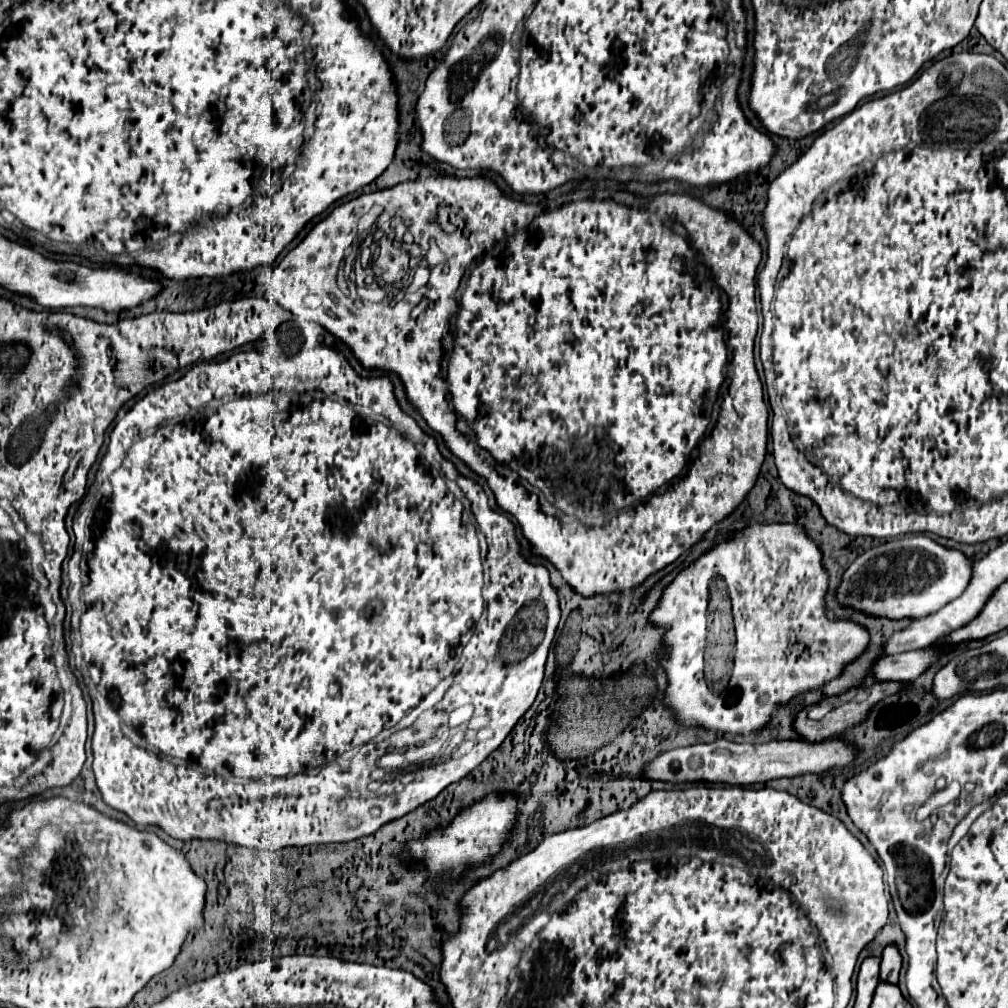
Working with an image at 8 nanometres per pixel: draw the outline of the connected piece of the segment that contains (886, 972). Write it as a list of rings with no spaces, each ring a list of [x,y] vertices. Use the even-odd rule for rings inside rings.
[[[894,945],[886,947],[884,955],[882,955],[882,963],[880,963],[880,981],[896,985],[900,967],[902,967],[902,957],[900,957],[898,949]]]

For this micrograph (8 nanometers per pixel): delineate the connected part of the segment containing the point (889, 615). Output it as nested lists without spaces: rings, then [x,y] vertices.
[[[906,535],[870,547],[856,557],[844,571],[836,587],[836,601],[842,607],[862,611],[870,617],[886,619],[918,619],[948,601],[956,599],[970,581],[972,561],[956,549],[946,549],[924,535]]]

